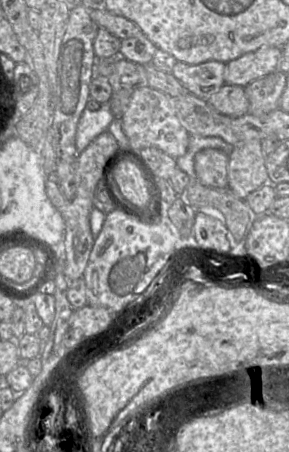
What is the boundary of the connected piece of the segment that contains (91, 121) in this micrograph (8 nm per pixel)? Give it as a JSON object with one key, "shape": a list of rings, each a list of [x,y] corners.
{"shape":[[[109,102],[101,104],[101,108],[97,111],[86,107],[77,126],[77,152],[82,152],[98,135],[107,131],[115,118]]]}

